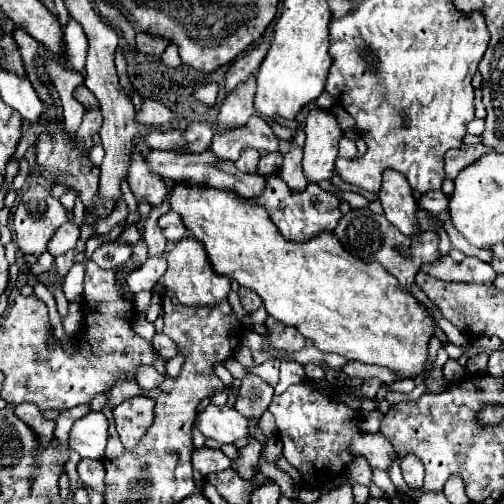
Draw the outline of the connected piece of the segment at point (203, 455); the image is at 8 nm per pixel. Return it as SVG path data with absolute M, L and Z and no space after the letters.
M202 446L202 448L194 450L192 464L194 464L194 470L198 470L202 476L208 476L212 472L222 472L222 470L230 468L232 462L220 450L210 450L210 448Z

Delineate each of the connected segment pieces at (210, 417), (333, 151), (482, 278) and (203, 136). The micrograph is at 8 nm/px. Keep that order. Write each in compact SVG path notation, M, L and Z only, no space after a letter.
M206 406L198 414L198 428L218 444L234 444L248 436L248 420L230 406Z
M322 108L308 114L304 132L304 176L310 184L318 184L334 174L334 160L338 158L338 140L342 132L336 118Z
M450 256L444 260L424 264L422 272L428 272L446 282L494 282L496 272L490 264L478 260L476 256L466 256L462 262L454 262Z
M190 122L184 130L184 138L188 142L190 152L198 154L210 148L212 142L212 124L210 122Z

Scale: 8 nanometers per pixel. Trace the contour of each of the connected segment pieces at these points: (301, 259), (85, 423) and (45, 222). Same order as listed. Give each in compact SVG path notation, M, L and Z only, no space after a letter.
M174 184L174 188L170 188L168 200L170 200L170 204L172 204L172 210L182 216L182 222L184 222L186 230L192 234L192 238L196 238L196 240L204 246L204 250L206 250L206 254L208 254L208 260L210 260L210 264L212 264L212 270L214 270L216 274L222 274L222 276L228 276L228 278L236 280L236 282L238 282L240 286L244 286L244 288L254 290L254 292L262 298L262 302L264 302L264 306L266 306L266 312L268 312L270 316L274 316L274 318L280 320L282 324L296 326L296 328L300 330L300 334L306 336L308 340L312 340L318 350L322 350L322 352L336 352L336 354L340 354L340 356L344 356L344 358L348 358L348 360L358 360L358 362L364 362L364 364L386 366L386 368L398 372L398 378L414 378L418 372L424 370L424 362L426 362L426 356L428 356L428 340L430 340L430 336L432 336L432 332L434 332L432 326L430 326L430 318L424 314L424 310L418 306L418 300L414 300L414 296L412 296L410 292L402 292L402 290L398 288L398 282L396 282L394 276L390 276L380 264L366 264L366 262L354 258L352 254L348 254L332 232L320 232L318 236L314 236L314 238L310 238L310 240L306 240L306 242L302 242L302 244L292 242L292 240L286 240L286 238L274 228L274 222L270 220L268 212L266 212L260 204L254 204L252 198L240 198L240 196L236 196L236 194L230 192L230 190L214 190L214 188L210 188L210 186L196 186L196 184L194 184L194 186L186 188L186 184Z
M90 412L80 418L70 432L70 448L82 458L100 460L108 442L108 420L102 412Z
M32 184L28 190L24 190L18 198L18 206L14 212L14 232L16 232L16 242L18 248L24 254L34 254L40 256L42 252L46 252L46 244L50 242L50 236L54 236L54 232L68 222L68 210L62 206L62 202L54 196L50 196L50 190L40 186L40 184Z

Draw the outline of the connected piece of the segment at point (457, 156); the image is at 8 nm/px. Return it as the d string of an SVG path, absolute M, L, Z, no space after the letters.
M478 144L478 146L468 146L468 148L452 148L446 152L444 160L446 160L446 176L448 178L456 178L456 174L466 168L468 164L476 162L480 156L484 156L486 152L490 152L490 148L486 148L484 144Z

